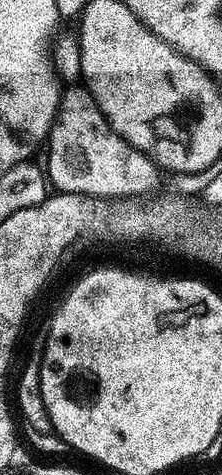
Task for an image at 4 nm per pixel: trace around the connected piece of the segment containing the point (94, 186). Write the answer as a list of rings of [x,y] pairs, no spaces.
[[[85,85],[61,92],[58,115],[50,126],[48,148],[50,167],[48,179],[59,192],[93,195],[95,199],[116,199],[119,196],[153,192],[159,186],[159,168],[144,153],[140,153],[124,137],[110,128],[104,113],[96,105]]]

